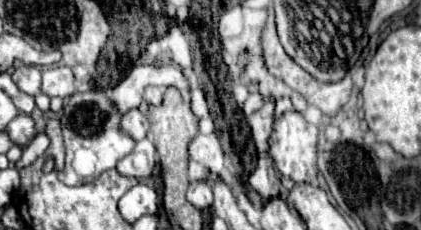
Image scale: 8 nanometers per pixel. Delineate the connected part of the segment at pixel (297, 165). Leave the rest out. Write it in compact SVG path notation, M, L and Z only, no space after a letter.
M287 111L281 119L273 123L273 135L269 139L271 149L269 155L273 157L279 173L293 183L313 183L317 179L317 125L305 121L305 117L297 111Z

